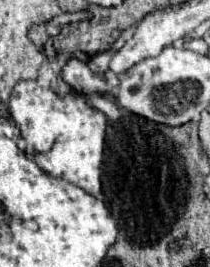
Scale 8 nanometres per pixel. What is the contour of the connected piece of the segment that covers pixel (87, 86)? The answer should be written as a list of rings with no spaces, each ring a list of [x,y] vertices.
[[[69,60],[65,66],[63,66],[63,72],[61,72],[63,80],[73,86],[77,92],[81,94],[91,94],[91,92],[107,92],[107,94],[115,94],[119,88],[119,80],[117,80],[117,74],[113,74],[111,70],[107,70],[103,74],[103,78],[99,74],[95,74],[87,62],[81,62],[81,60]]]

